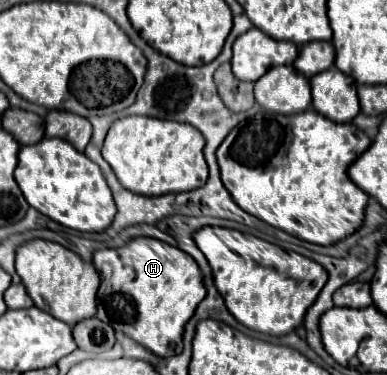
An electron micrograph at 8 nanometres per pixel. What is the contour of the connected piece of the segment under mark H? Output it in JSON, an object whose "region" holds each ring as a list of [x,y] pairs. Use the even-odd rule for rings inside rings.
{"region":[[[137,237],[123,247],[101,249],[93,257],[101,277],[97,293],[97,317],[111,323],[119,333],[129,335],[159,357],[183,351],[185,323],[205,299],[205,285],[199,265],[189,253],[153,237]]]}

